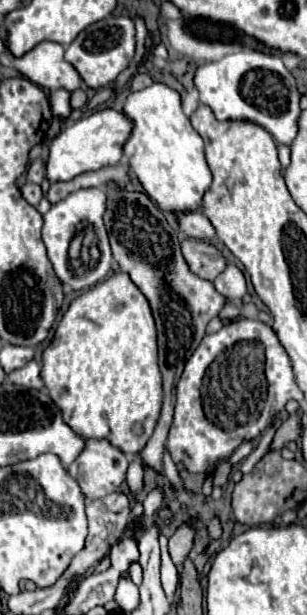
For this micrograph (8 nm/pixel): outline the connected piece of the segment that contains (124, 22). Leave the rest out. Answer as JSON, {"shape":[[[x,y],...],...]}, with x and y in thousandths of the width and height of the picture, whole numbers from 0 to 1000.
{"shape":[[[345,28],[319,37],[300,37],[280,44],[221,76],[215,76],[215,99],[254,115],[267,132],[300,141],[326,145],[365,135],[423,102],[436,93],[436,76],[443,76],[443,47],[436,34],[423,28]]]}

